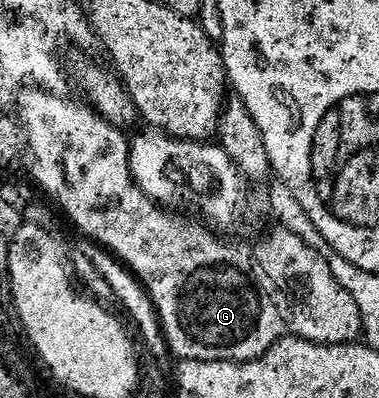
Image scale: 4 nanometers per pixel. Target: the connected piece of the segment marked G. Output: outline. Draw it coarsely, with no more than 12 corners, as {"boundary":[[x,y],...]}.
{"boundary":[[17,93],[33,183],[109,250],[182,360],[349,344],[352,294],[287,228],[177,220],[93,108]]}

